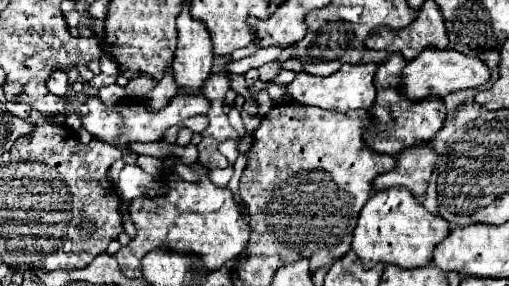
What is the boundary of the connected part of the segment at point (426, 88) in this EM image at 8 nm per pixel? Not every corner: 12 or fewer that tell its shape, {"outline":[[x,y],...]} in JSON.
{"outline":[[458,51],[406,63],[408,99],[446,97],[488,83],[488,67]]}

